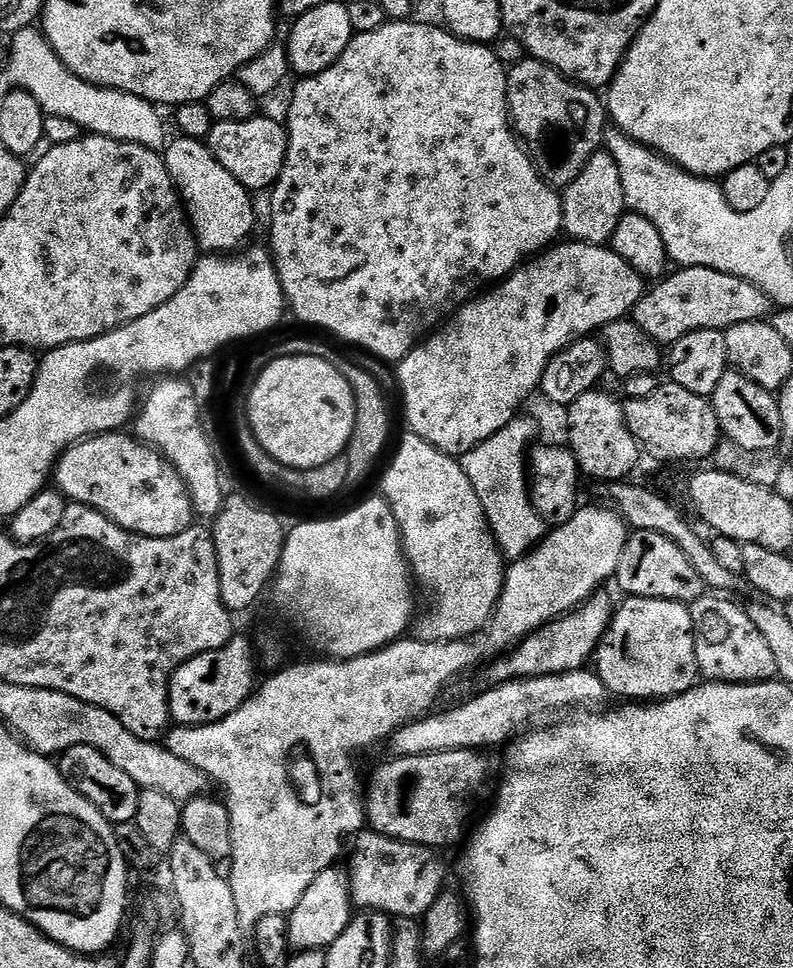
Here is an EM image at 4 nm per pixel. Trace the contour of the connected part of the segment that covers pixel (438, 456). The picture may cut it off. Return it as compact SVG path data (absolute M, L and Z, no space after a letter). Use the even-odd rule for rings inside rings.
M408 434L384 476L382 496L391 506L400 527L400 542L404 546L404 556L408 559L415 583L421 589L424 587L432 599L432 612L419 617L419 639L462 640L473 636L488 623L496 608L504 589L506 561L500 555L500 548L488 525L480 495L474 486L470 486L470 478L466 478L459 459L439 452L420 436Z

